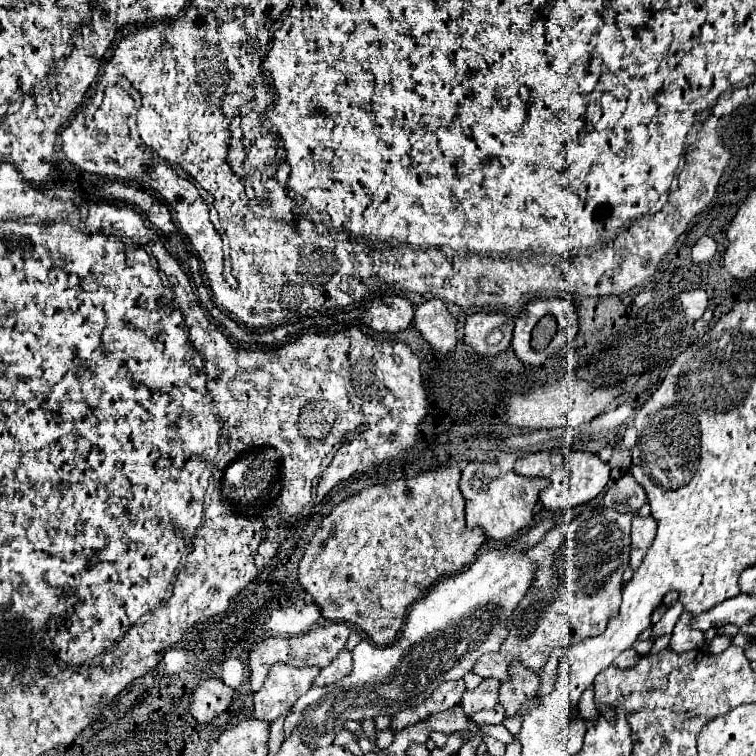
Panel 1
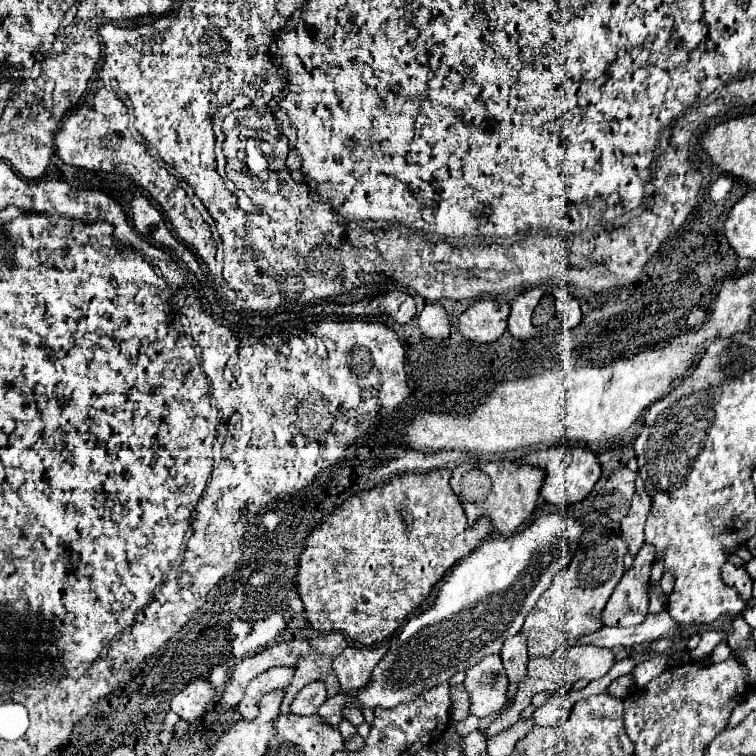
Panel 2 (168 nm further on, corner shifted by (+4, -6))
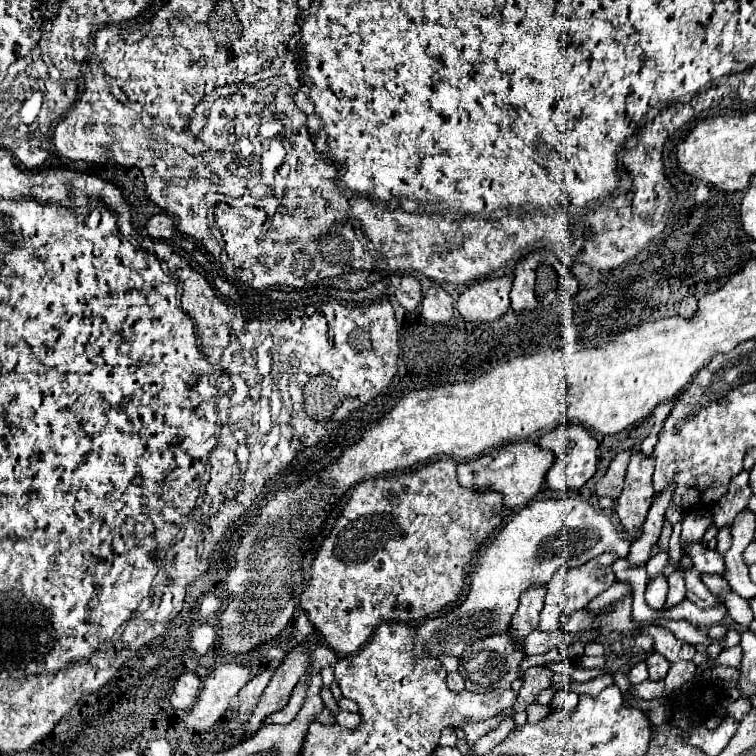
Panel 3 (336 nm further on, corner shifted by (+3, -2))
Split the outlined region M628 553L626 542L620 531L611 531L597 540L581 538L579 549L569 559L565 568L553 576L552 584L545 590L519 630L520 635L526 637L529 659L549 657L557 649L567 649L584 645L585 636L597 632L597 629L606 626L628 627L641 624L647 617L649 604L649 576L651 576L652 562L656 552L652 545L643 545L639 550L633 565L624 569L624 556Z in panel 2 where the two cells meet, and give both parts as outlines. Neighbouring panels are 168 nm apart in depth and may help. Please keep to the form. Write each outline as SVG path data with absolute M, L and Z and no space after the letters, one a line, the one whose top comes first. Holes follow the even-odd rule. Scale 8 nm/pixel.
M620 531L608 532L597 540L579 540L578 551L565 568L553 576L549 589L538 598L519 630L520 635L526 637L529 659L549 657L557 649L582 646L585 636L603 628L602 609L623 577L623 559L627 553L627 545Z
M652 545L641 547L633 565L624 569L623 577L602 609L601 623L628 627L645 621L649 604L649 576L655 555Z

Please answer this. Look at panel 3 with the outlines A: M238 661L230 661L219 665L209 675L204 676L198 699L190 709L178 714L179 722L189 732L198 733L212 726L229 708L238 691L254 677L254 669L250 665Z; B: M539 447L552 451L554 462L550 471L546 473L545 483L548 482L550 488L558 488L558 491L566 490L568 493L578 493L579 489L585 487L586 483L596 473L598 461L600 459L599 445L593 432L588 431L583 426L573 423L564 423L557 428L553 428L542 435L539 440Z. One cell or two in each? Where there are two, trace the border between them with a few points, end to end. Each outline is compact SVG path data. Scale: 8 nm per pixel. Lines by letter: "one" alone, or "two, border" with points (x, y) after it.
A: one
B: one

